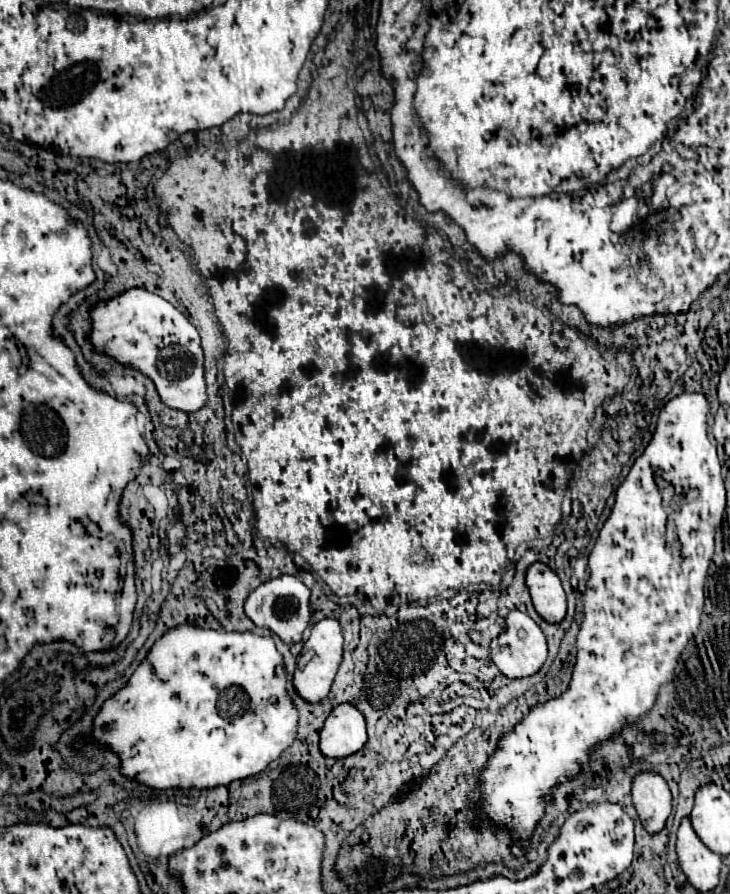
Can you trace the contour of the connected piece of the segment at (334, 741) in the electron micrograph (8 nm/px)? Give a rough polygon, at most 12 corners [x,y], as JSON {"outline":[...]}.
{"outline":[[354,704],[336,706],[320,732],[328,758],[364,748],[366,718]]}

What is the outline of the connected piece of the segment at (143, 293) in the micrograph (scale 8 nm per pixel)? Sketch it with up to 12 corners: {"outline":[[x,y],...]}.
{"outline":[[132,288],[90,314],[94,346],[152,378],[166,406],[208,394],[188,316]]}

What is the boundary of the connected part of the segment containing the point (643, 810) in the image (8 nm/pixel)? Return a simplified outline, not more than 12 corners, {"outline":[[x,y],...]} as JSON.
{"outline":[[656,772],[632,780],[634,808],[648,832],[672,812],[666,780]]}

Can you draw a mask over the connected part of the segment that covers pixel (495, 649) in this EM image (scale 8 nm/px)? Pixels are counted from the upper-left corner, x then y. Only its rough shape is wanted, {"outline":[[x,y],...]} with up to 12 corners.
{"outline":[[524,612],[506,616],[492,660],[508,678],[536,674],[546,636]]}

